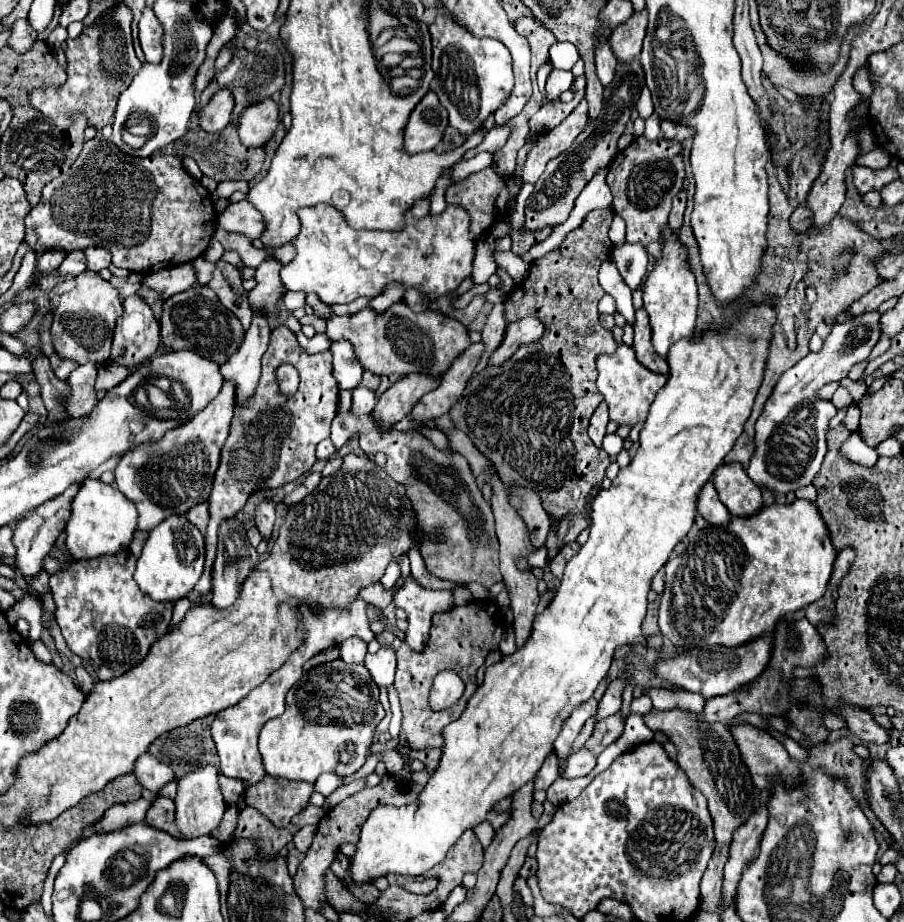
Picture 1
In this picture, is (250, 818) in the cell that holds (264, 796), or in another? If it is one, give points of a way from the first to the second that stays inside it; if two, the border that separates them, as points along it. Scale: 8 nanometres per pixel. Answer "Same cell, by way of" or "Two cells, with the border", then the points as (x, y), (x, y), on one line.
Two cells, with the border (239, 813), (249, 805), (262, 812), (271, 821), (271, 824), (277, 828), (286, 828), (291, 823)

